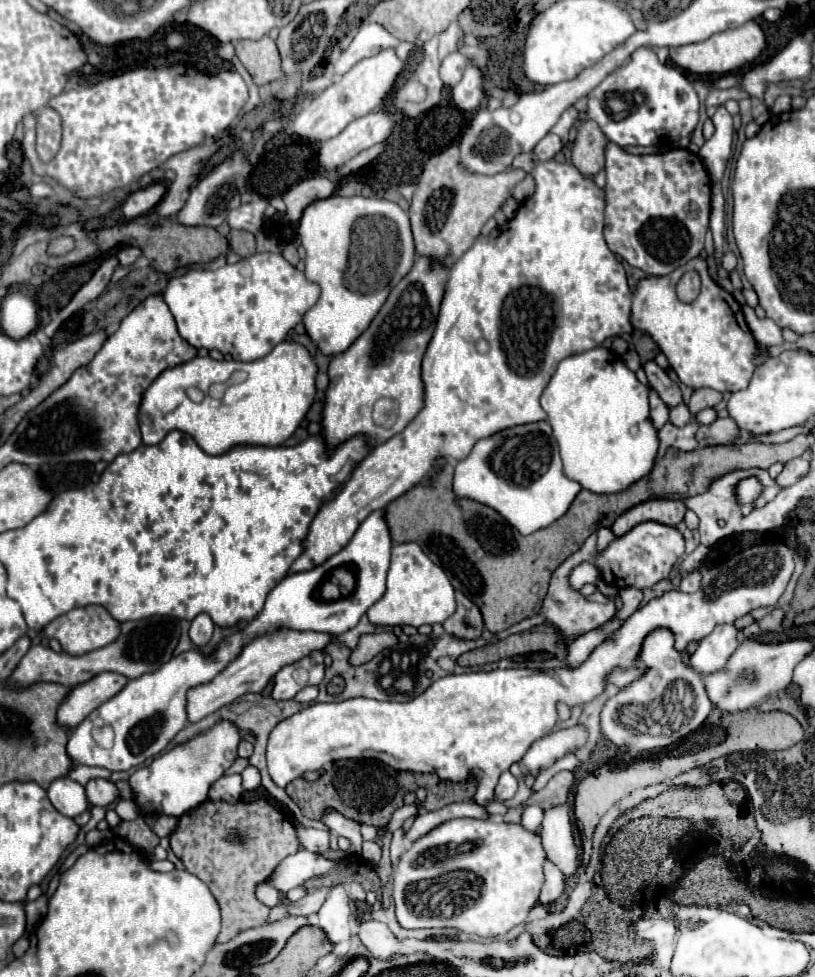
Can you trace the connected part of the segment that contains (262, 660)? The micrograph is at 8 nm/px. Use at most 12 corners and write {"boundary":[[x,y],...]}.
{"boundary":[[266,633],[208,685],[188,693],[192,723],[332,641],[324,633]]}

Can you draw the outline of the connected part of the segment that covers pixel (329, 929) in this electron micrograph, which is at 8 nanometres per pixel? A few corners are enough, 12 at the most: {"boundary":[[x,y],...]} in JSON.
{"boundary":[[346,885],[330,887],[316,923],[332,943],[350,939],[352,909]]}

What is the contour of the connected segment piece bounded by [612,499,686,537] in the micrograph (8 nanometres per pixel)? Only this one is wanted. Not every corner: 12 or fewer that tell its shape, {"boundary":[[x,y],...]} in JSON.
{"boundary":[[652,499],[620,515],[614,537],[638,523],[676,527],[686,513],[682,501]]}

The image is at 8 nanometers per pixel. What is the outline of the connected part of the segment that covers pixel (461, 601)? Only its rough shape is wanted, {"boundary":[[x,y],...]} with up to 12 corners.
{"boundary":[[456,591],[456,611],[444,629],[460,639],[478,639],[484,621],[478,607]]}

